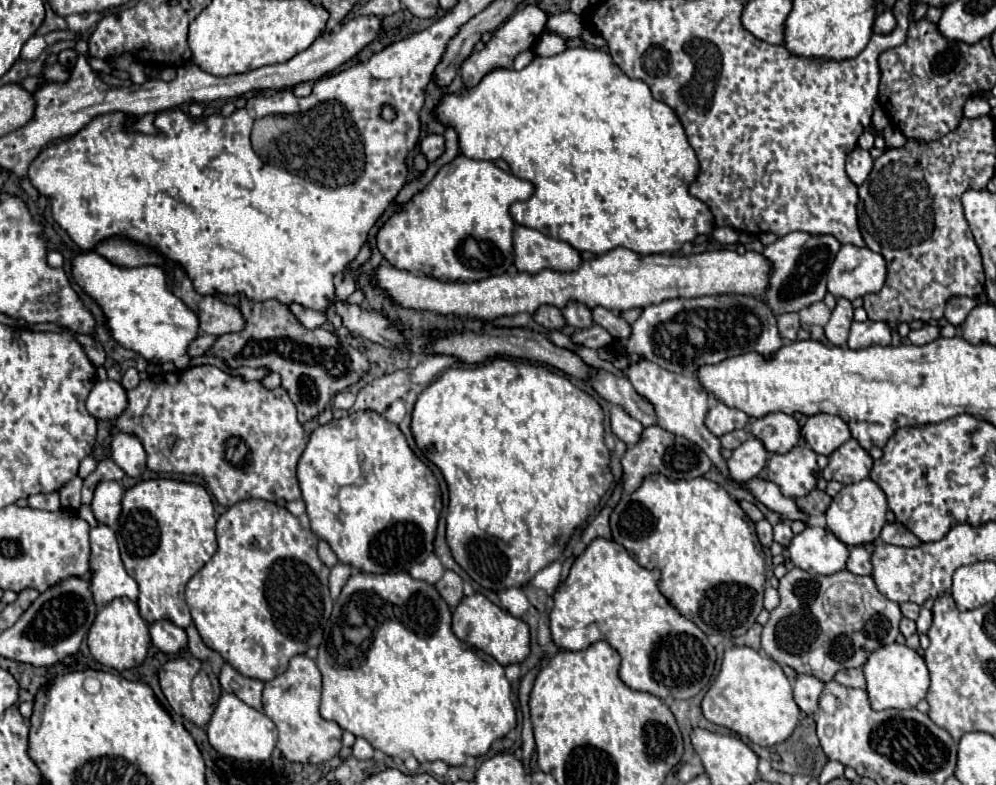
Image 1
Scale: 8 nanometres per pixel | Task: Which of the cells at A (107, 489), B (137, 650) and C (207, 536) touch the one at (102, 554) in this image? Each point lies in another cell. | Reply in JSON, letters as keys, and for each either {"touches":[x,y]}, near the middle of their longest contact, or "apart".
{"A":{"touches":[106,524]},"B":{"touches":[117,597]},"C":{"touches":[124,566]}}

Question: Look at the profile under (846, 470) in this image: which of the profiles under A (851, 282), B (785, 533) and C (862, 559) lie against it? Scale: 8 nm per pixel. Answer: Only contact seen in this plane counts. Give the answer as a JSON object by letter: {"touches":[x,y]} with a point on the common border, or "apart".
{"A":"apart","B":"apart","C":"apart"}

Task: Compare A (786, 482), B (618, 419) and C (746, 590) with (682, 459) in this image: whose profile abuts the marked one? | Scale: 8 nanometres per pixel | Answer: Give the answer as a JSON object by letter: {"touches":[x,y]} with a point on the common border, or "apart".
{"A":"apart","B":{"touches":[639,438]},"C":{"touches":[666,477]}}

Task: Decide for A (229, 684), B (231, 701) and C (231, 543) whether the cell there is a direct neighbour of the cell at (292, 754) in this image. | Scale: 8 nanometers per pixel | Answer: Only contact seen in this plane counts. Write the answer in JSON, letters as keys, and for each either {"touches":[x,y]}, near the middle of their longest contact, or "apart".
{"A":{"touches":[261,696]},"B":{"touches":[274,726]},"C":{"touches":[286,668]}}

